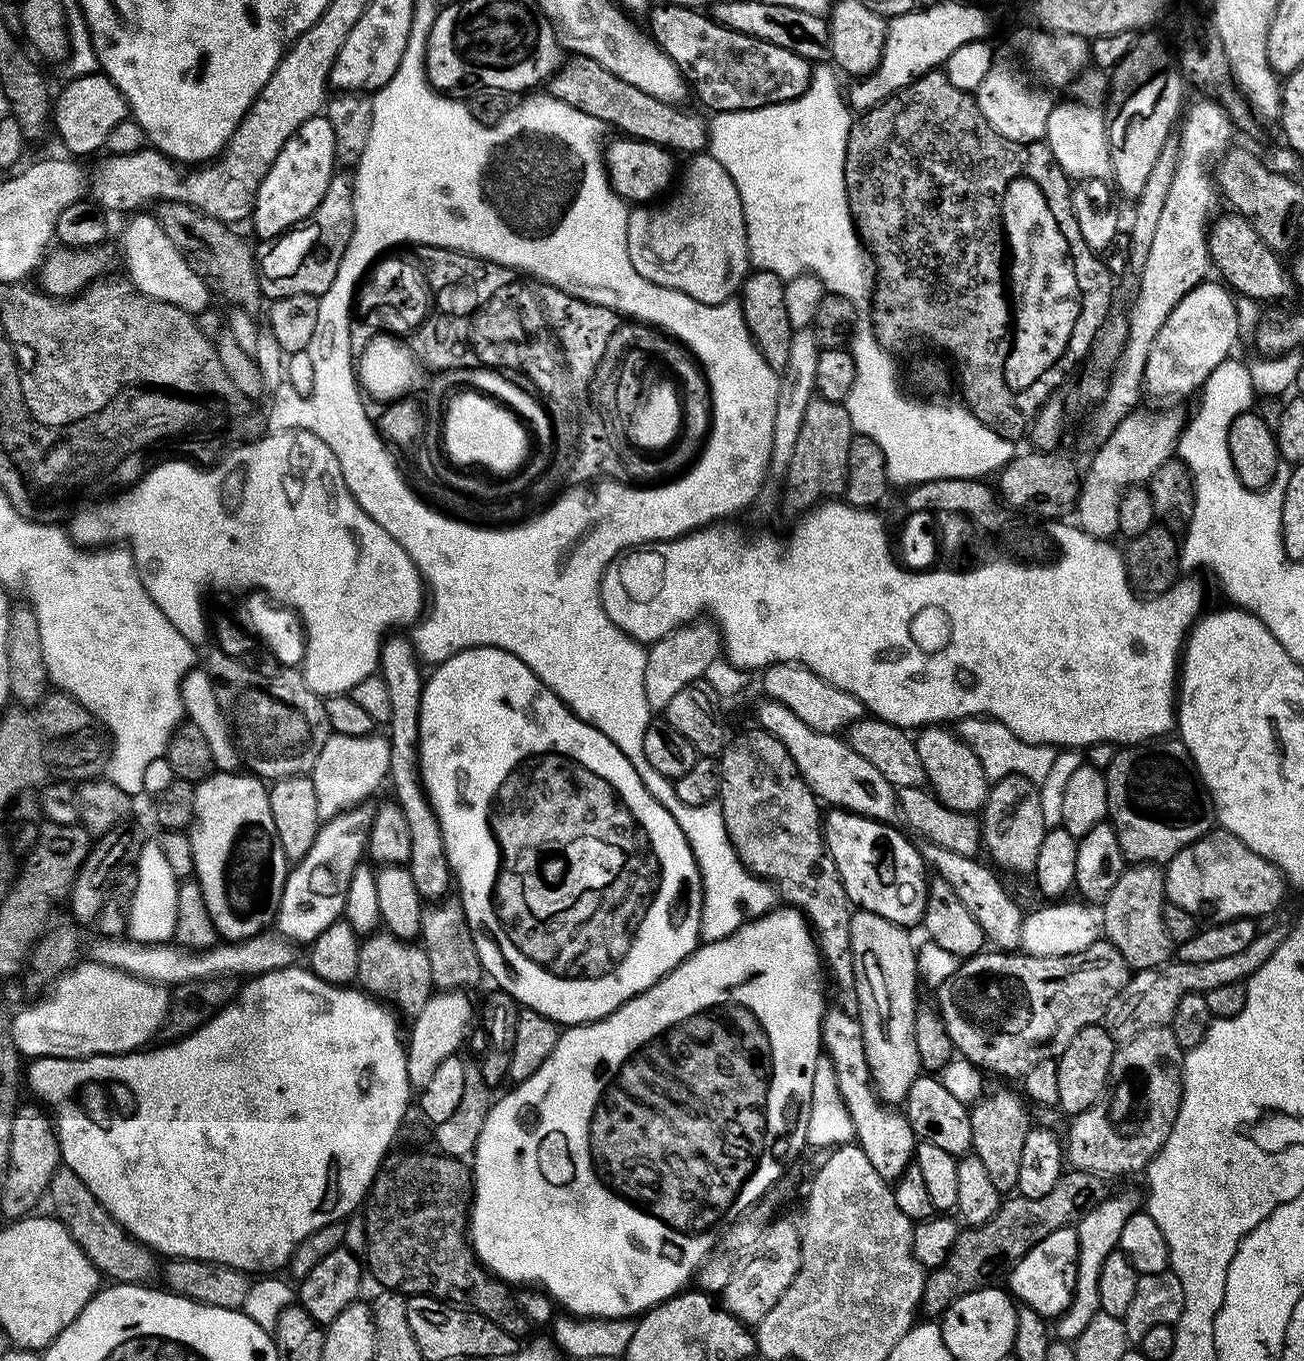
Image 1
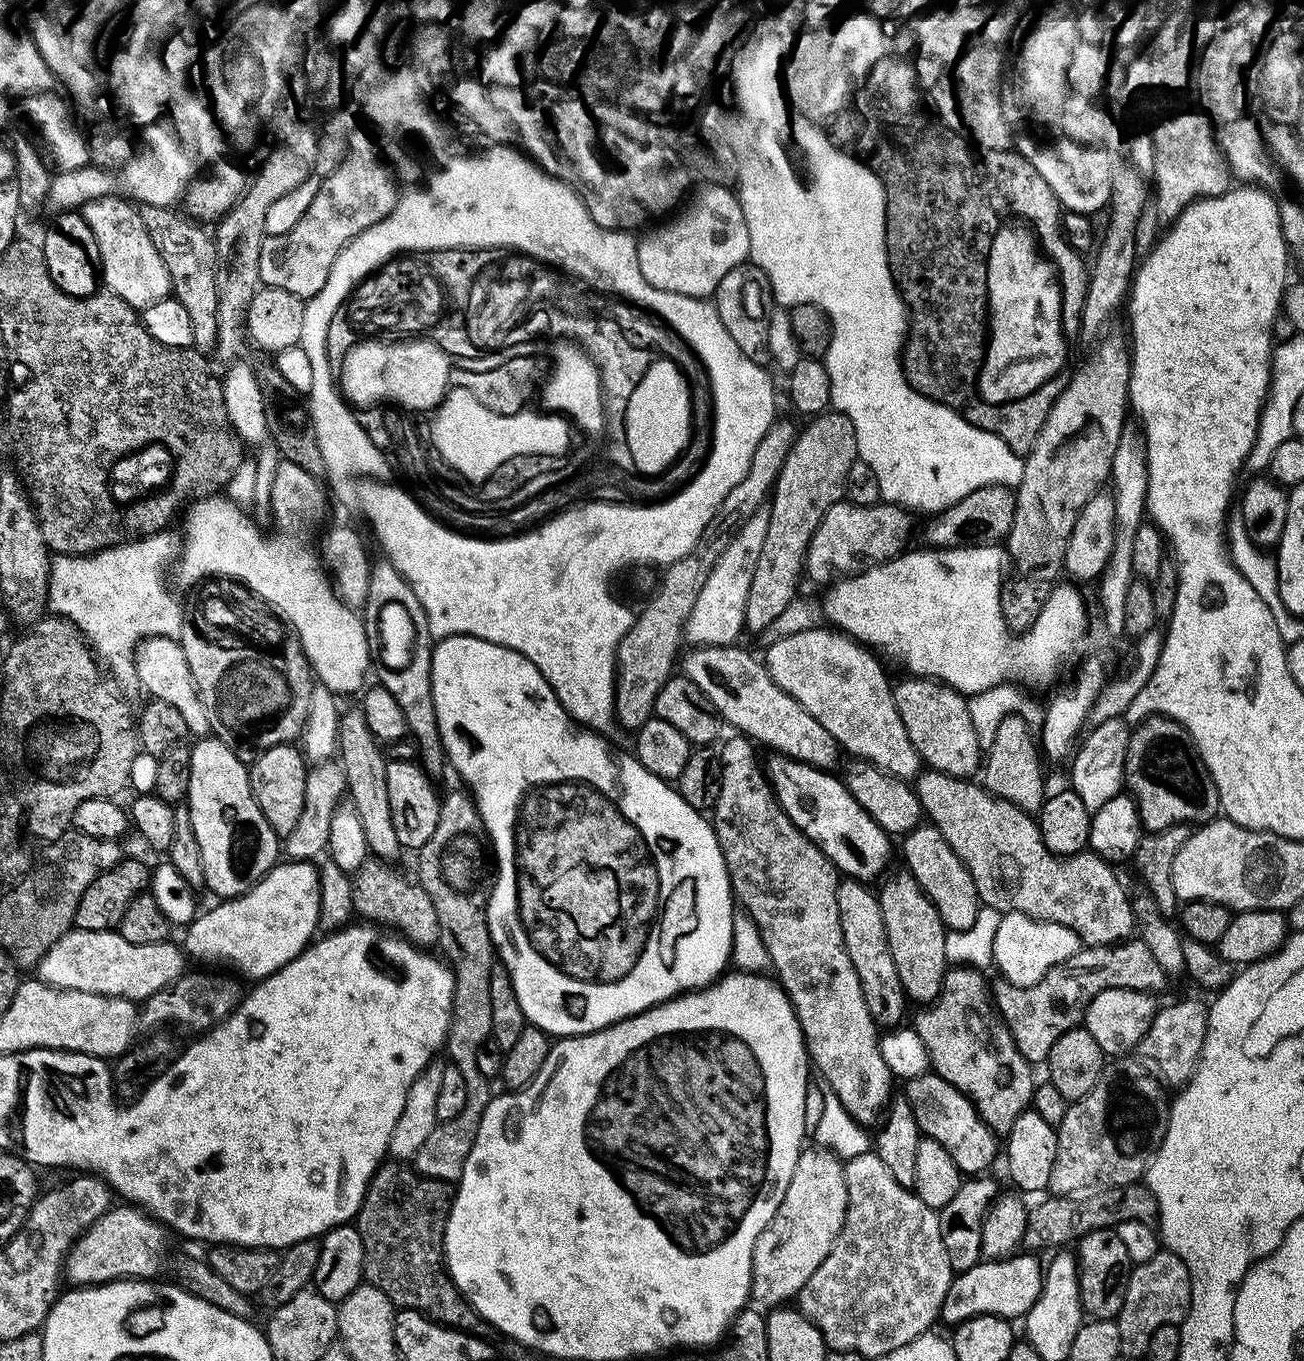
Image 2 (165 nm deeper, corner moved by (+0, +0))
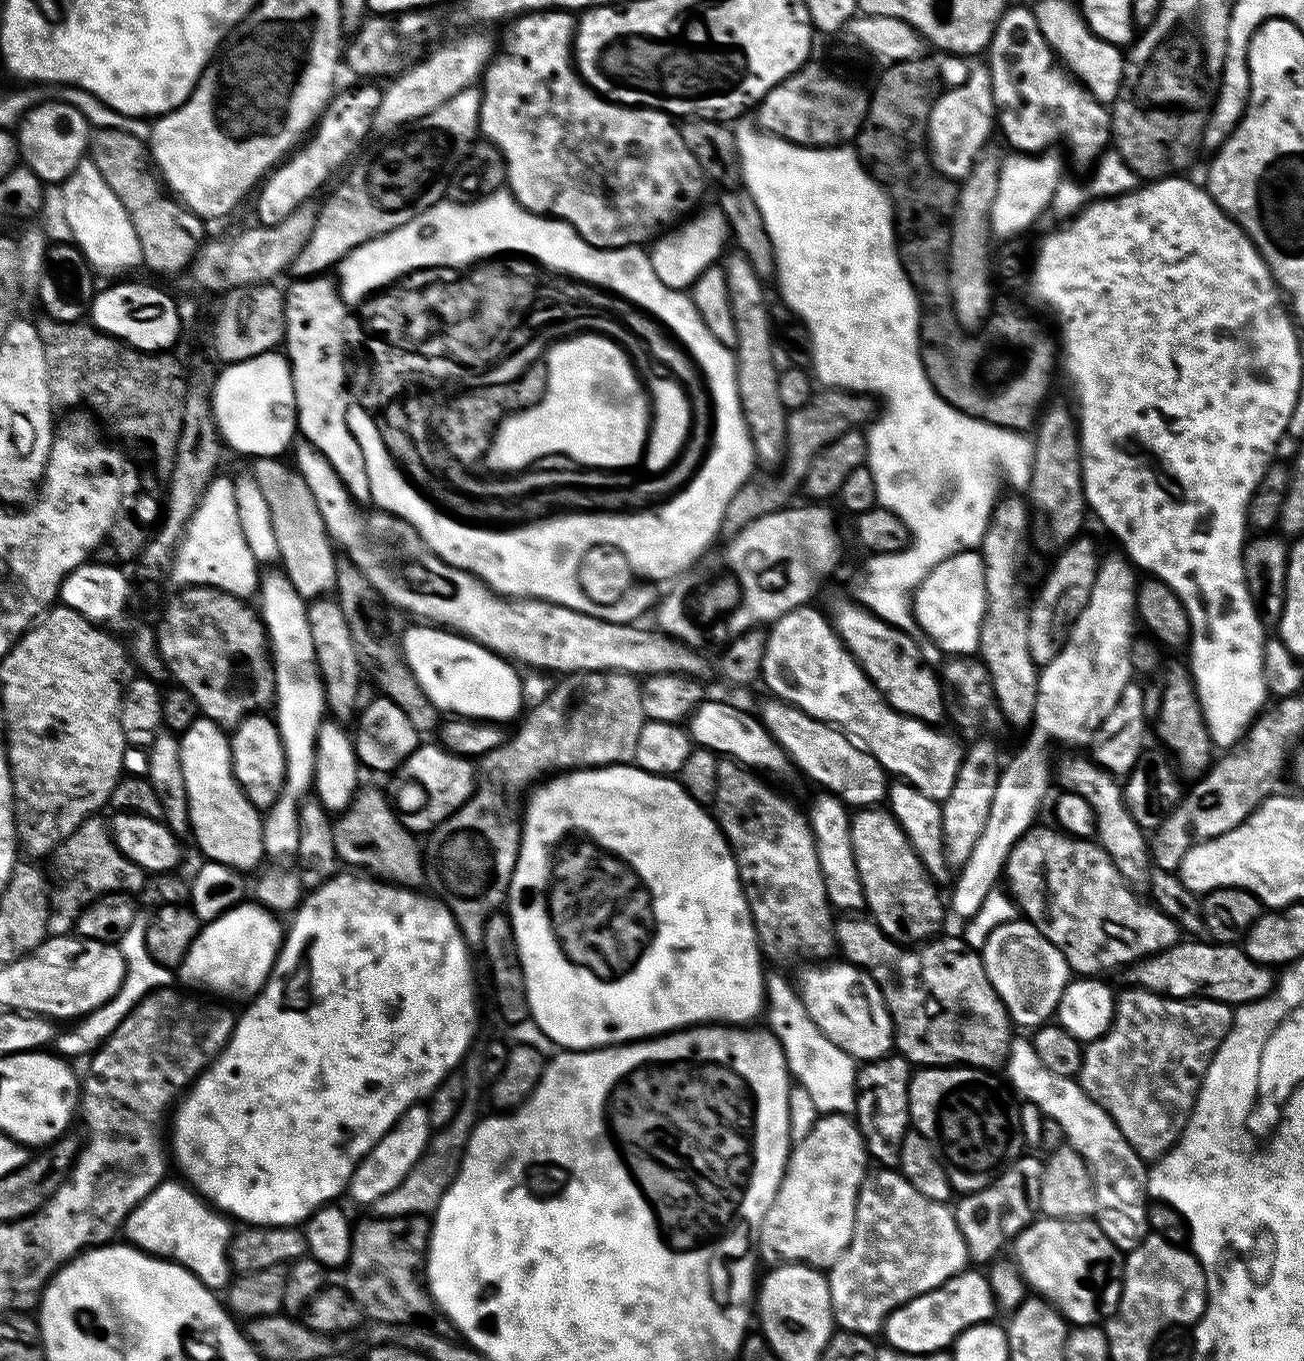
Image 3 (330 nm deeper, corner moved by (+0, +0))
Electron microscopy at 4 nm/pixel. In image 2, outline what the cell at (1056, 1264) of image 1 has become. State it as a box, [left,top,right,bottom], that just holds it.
[939,1254,1044,1326]

